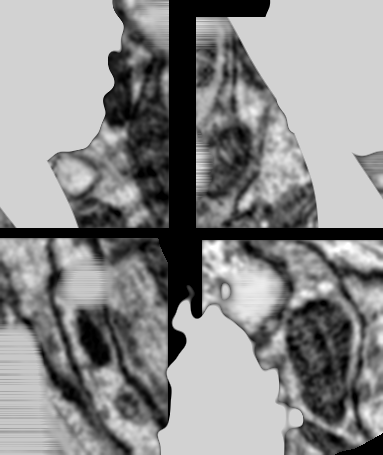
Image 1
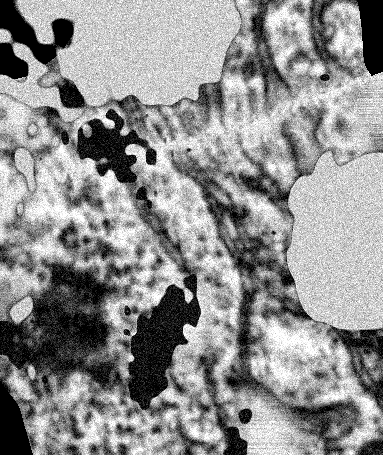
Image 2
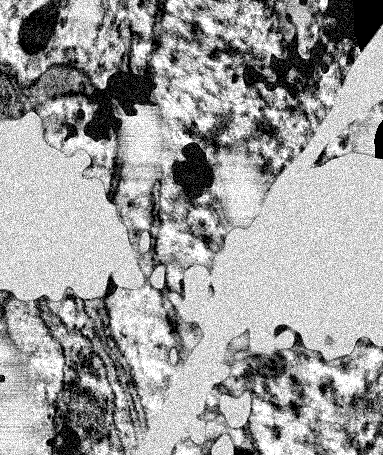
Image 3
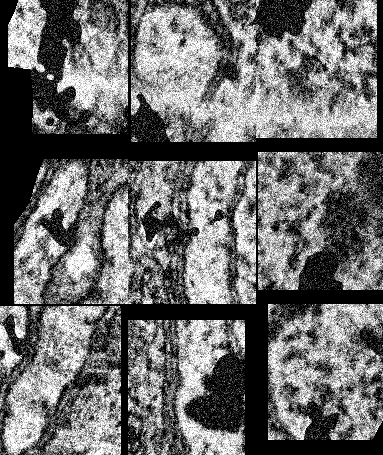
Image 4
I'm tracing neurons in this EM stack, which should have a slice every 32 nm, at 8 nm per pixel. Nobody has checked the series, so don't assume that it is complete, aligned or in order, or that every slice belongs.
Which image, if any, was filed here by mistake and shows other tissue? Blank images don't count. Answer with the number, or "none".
1

